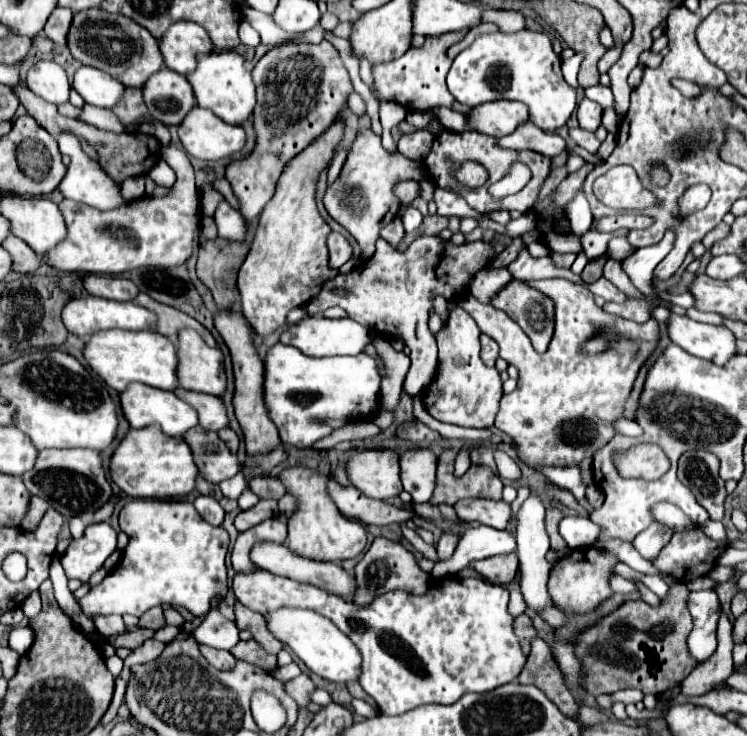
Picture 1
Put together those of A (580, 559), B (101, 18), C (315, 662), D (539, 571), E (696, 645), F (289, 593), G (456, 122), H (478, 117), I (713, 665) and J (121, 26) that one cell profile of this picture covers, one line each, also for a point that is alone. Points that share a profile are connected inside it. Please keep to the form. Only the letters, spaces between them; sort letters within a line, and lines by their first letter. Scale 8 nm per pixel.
A
B J
C
D
E
F
G
H
I

